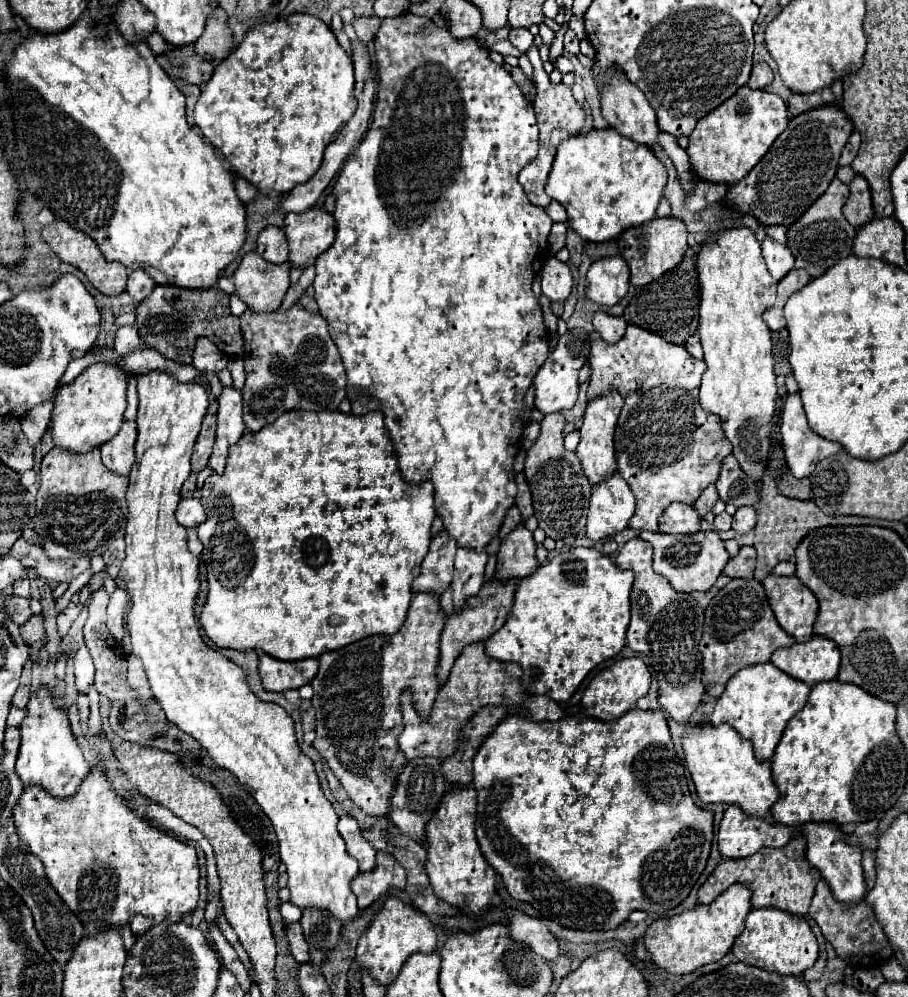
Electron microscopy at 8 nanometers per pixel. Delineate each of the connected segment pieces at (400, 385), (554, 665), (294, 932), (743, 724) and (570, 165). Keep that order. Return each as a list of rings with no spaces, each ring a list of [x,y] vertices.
[[[404,13],[404,15],[398,15],[398,17],[392,17],[392,19],[382,19],[382,27],[378,29],[376,33],[376,39],[374,39],[374,47],[376,47],[376,63],[378,63],[378,93],[376,93],[376,109],[374,109],[374,115],[372,115],[372,125],[368,129],[368,133],[364,135],[362,143],[356,147],[356,151],[352,153],[352,157],[344,163],[340,175],[338,175],[338,181],[334,185],[334,195],[336,195],[336,209],[334,209],[334,219],[336,219],[336,241],[332,243],[330,249],[326,249],[318,259],[316,259],[316,279],[314,279],[314,291],[316,291],[316,301],[318,301],[318,307],[320,307],[320,315],[328,321],[328,327],[330,327],[330,335],[338,347],[338,353],[342,357],[342,365],[346,369],[346,377],[348,377],[348,383],[346,383],[346,393],[348,393],[348,399],[352,403],[352,415],[366,415],[368,411],[380,411],[384,415],[384,421],[388,425],[388,431],[390,431],[390,437],[392,437],[392,443],[394,443],[394,449],[396,449],[396,455],[398,455],[398,467],[400,467],[400,473],[404,477],[406,483],[410,485],[420,485],[424,481],[432,481],[434,485],[434,501],[436,501],[436,515],[442,519],[444,523],[444,529],[448,531],[448,535],[452,535],[456,539],[456,545],[462,547],[462,549],[472,549],[472,551],[484,551],[486,545],[498,535],[502,523],[504,523],[504,517],[508,513],[510,507],[514,507],[514,499],[516,499],[516,483],[514,483],[514,457],[518,453],[518,447],[520,447],[520,437],[522,437],[522,431],[524,427],[532,421],[532,409],[528,409],[524,405],[524,395],[528,391],[528,387],[532,385],[532,379],[534,375],[538,373],[538,369],[544,365],[546,357],[548,357],[548,331],[544,327],[544,321],[542,321],[542,311],[540,311],[540,305],[532,293],[532,281],[536,277],[536,273],[540,271],[546,255],[548,255],[548,233],[550,233],[550,227],[552,227],[552,219],[548,219],[546,211],[542,207],[536,207],[532,203],[528,203],[528,197],[524,195],[522,191],[522,185],[518,183],[518,173],[524,165],[528,165],[528,161],[532,161],[536,155],[538,155],[538,127],[536,127],[536,117],[534,117],[534,107],[530,101],[524,99],[522,91],[518,89],[518,85],[514,83],[512,75],[502,67],[502,65],[496,65],[488,59],[488,51],[484,47],[478,45],[478,41],[474,37],[468,37],[468,39],[452,39],[452,35],[438,27],[432,19],[428,17],[418,17],[418,15],[412,15],[412,13]]]
[[[572,547],[556,555],[536,573],[522,579],[516,587],[514,605],[506,623],[486,641],[486,655],[506,663],[520,663],[524,669],[522,685],[530,695],[548,695],[556,703],[568,701],[582,679],[602,661],[618,655],[626,643],[626,629],[630,621],[630,589],[634,573],[622,571],[616,563],[588,547]]]
[[[294,923],[294,925],[288,925],[288,941],[290,941],[290,949],[292,949],[292,957],[298,961],[298,963],[310,963],[310,953],[308,953],[308,943],[302,935],[302,927],[300,923]]]
[[[772,663],[744,667],[744,671],[738,671],[728,681],[724,695],[718,699],[708,721],[712,725],[732,725],[742,737],[754,743],[754,755],[758,761],[770,761],[788,721],[806,705],[810,689],[812,687],[808,687],[806,683],[800,683],[790,675],[784,675]]]
[[[608,127],[576,135],[558,147],[546,193],[564,205],[570,227],[582,239],[602,243],[628,227],[652,221],[664,183],[666,171],[654,153]]]

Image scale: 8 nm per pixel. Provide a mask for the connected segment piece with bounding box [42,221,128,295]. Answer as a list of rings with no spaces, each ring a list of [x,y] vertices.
[[[56,221],[52,225],[46,225],[44,231],[44,241],[52,247],[52,251],[64,261],[74,265],[76,269],[80,269],[86,279],[102,293],[102,295],[120,295],[126,287],[126,279],[128,279],[128,269],[120,263],[108,263],[100,251],[100,247],[96,245],[96,241],[92,237],[88,237],[84,231],[78,231],[76,227],[70,227],[66,221]]]

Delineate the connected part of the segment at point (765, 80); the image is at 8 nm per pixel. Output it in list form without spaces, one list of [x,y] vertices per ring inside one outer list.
[[[756,63],[748,81],[748,87],[752,89],[764,89],[772,83],[772,69],[766,63]]]

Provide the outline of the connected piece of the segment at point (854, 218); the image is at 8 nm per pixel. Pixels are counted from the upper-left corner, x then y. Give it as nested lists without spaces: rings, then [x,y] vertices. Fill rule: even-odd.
[[[856,175],[854,181],[850,183],[850,197],[844,205],[844,217],[850,221],[850,225],[854,229],[860,229],[862,223],[866,225],[868,221],[874,219],[870,187],[868,187],[866,179],[860,175]]]

